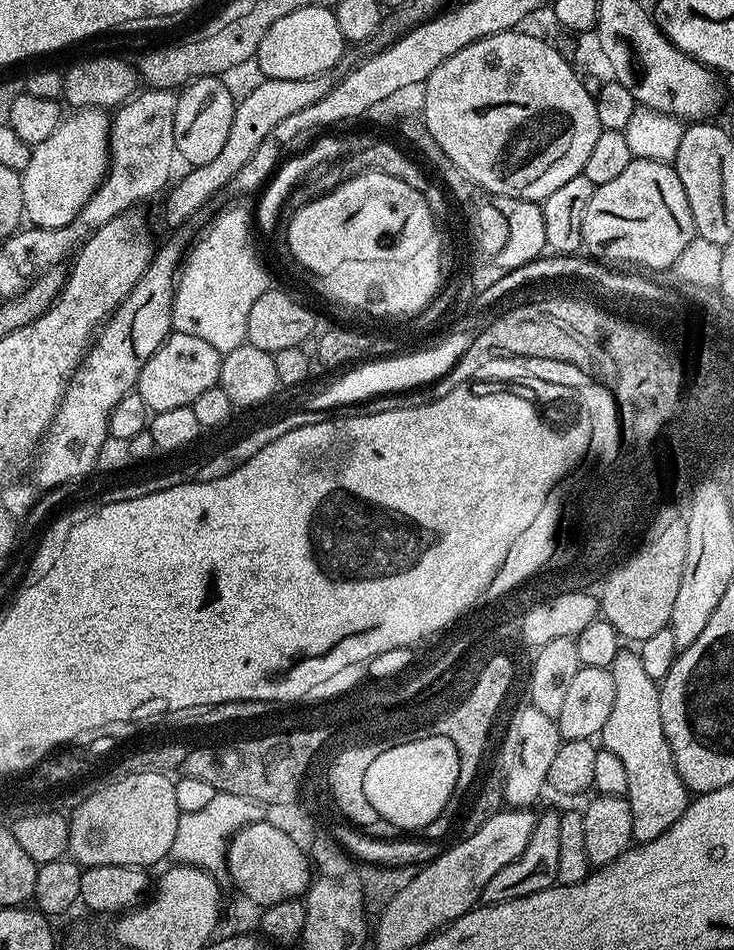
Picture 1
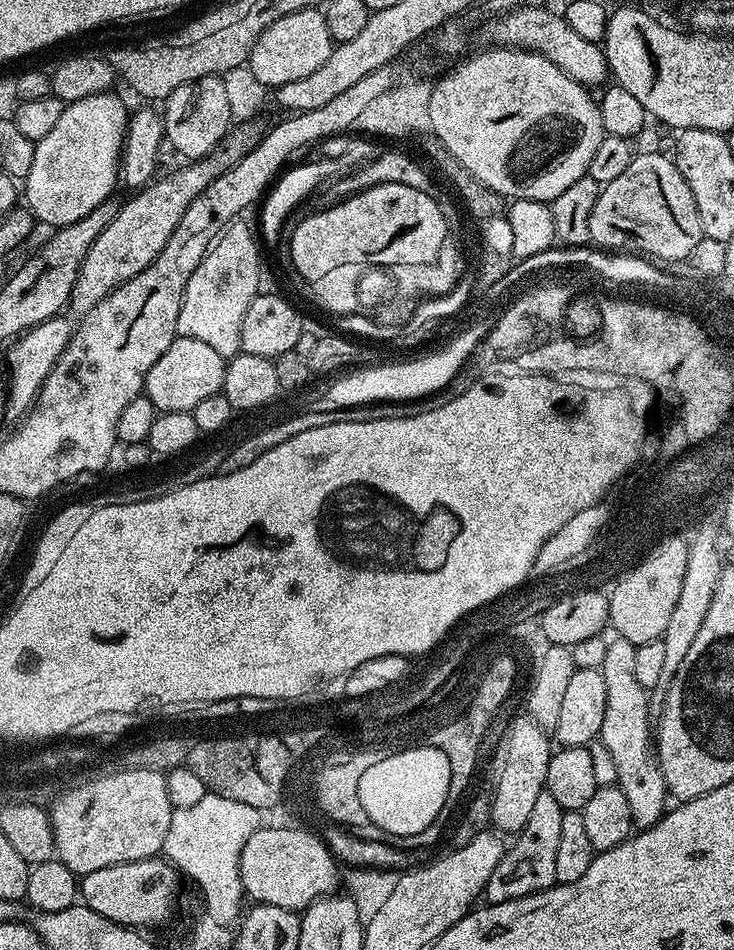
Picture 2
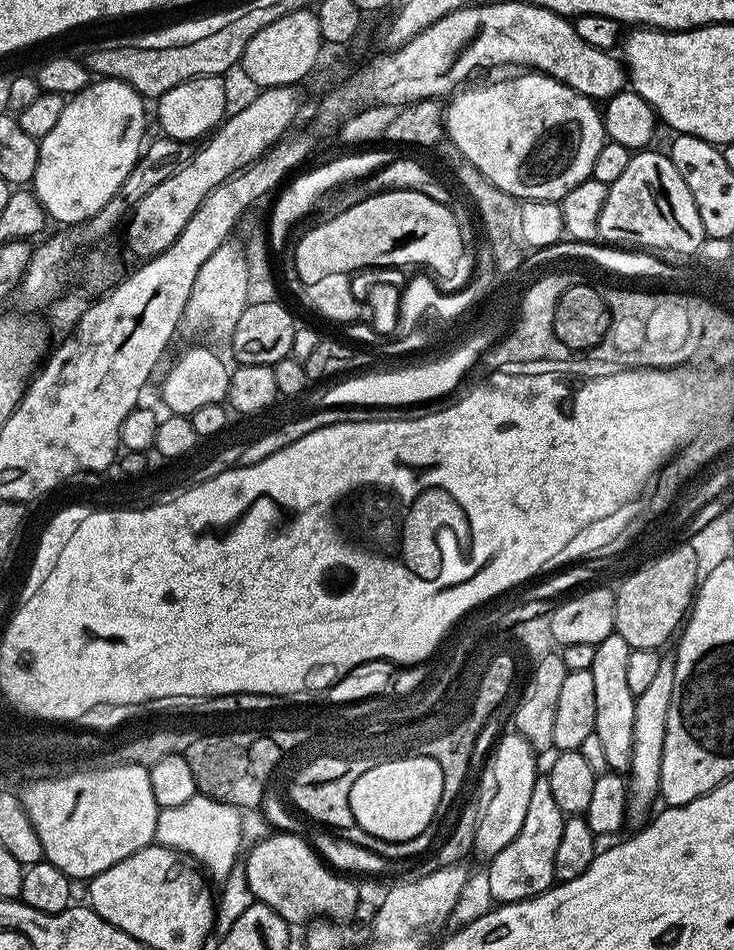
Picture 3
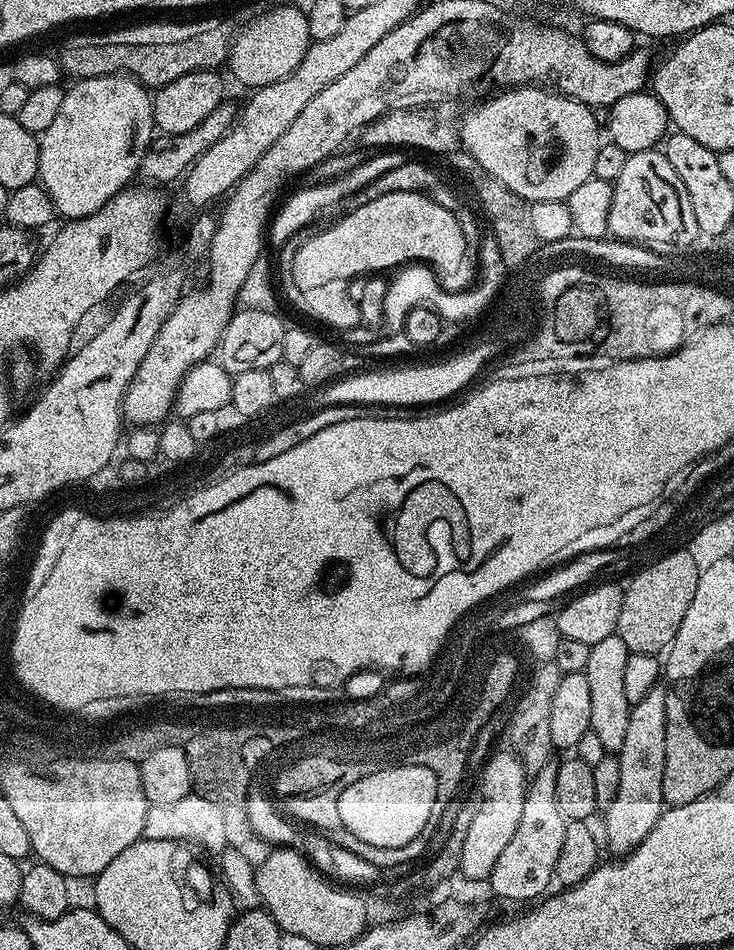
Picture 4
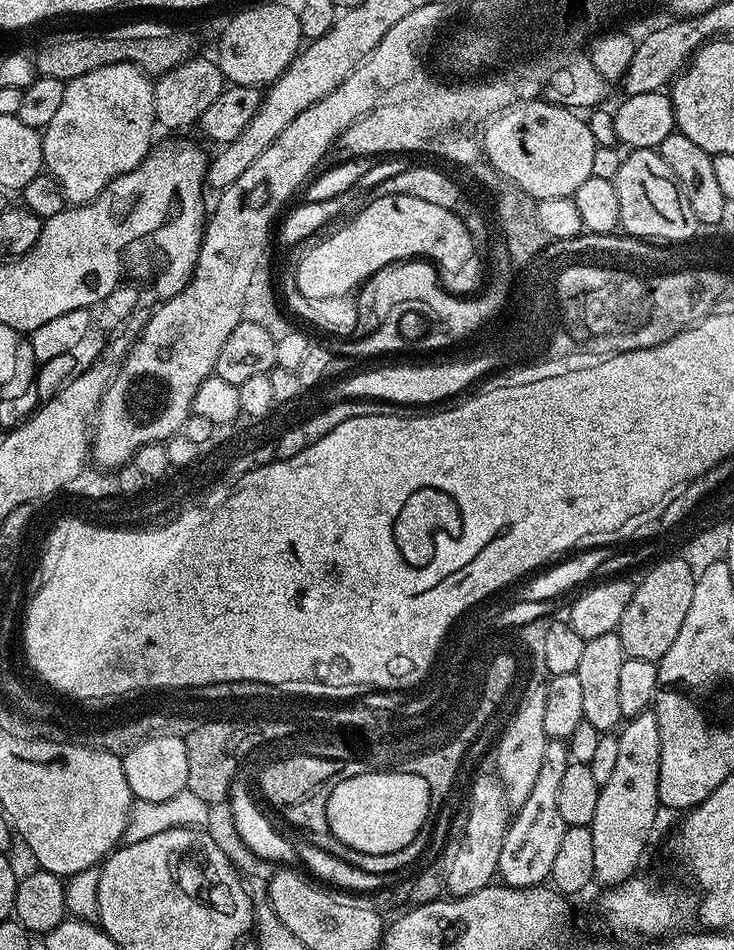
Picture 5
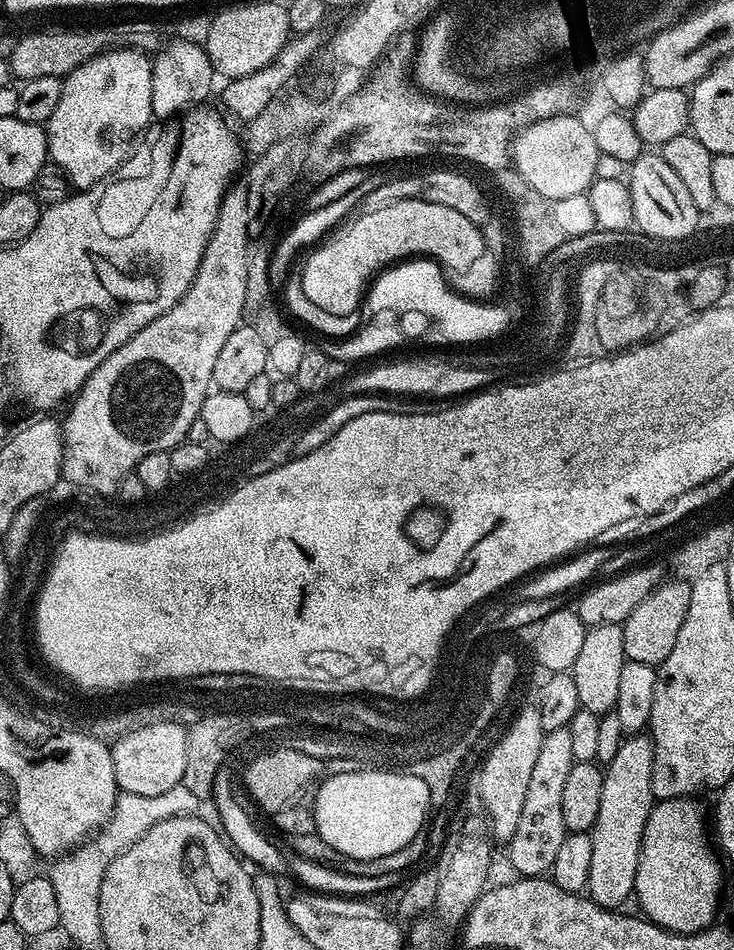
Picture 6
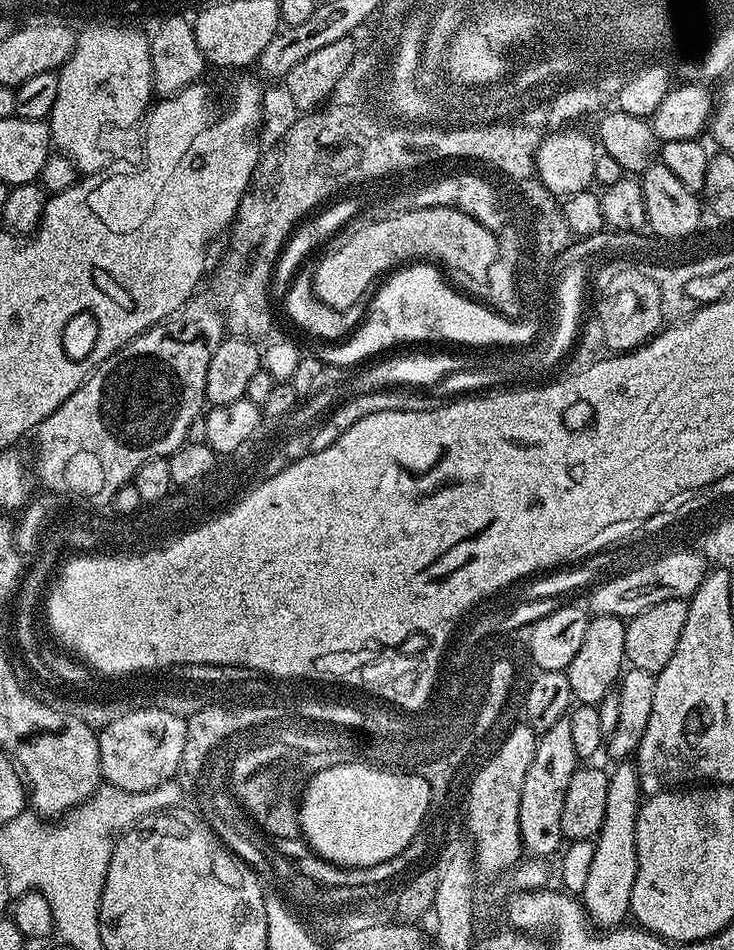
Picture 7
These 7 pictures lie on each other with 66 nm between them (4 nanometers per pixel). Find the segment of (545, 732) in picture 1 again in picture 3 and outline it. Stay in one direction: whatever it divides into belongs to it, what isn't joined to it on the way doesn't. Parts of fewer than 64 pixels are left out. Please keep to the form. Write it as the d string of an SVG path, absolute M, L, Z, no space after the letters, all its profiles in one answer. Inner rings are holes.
M509 730L496 744L492 752L492 797L488 805L483 805L478 834L476 835L475 855L491 858L506 850L514 838L518 838L518 830L522 830L522 822L526 819L526 810L530 803L530 794L534 791L534 782L538 779L536 772L538 753L530 742L515 730Z

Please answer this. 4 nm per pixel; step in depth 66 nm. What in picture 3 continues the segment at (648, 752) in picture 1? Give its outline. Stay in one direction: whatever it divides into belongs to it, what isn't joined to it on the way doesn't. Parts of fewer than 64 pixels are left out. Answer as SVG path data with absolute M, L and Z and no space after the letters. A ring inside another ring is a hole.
M618 635L602 638L594 650L594 662L591 670L594 674L594 726L599 741L602 742L603 753L609 769L621 774L628 772L630 754L634 742L634 706L636 695L630 690L626 679L626 669L632 648L626 638Z

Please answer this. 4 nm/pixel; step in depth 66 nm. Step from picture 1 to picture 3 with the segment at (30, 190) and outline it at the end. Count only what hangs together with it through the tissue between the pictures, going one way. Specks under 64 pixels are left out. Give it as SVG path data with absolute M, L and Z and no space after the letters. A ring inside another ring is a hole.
M107 78L93 79L65 103L54 130L38 141L38 166L30 181L31 191L35 192L38 202L42 202L49 221L56 223L57 220L60 226L81 224L98 214L98 210L102 210L110 198L120 194L126 174L134 170L146 144L144 131L148 128L148 120L150 124L150 112L144 109L144 104L145 97L138 95L129 84Z

